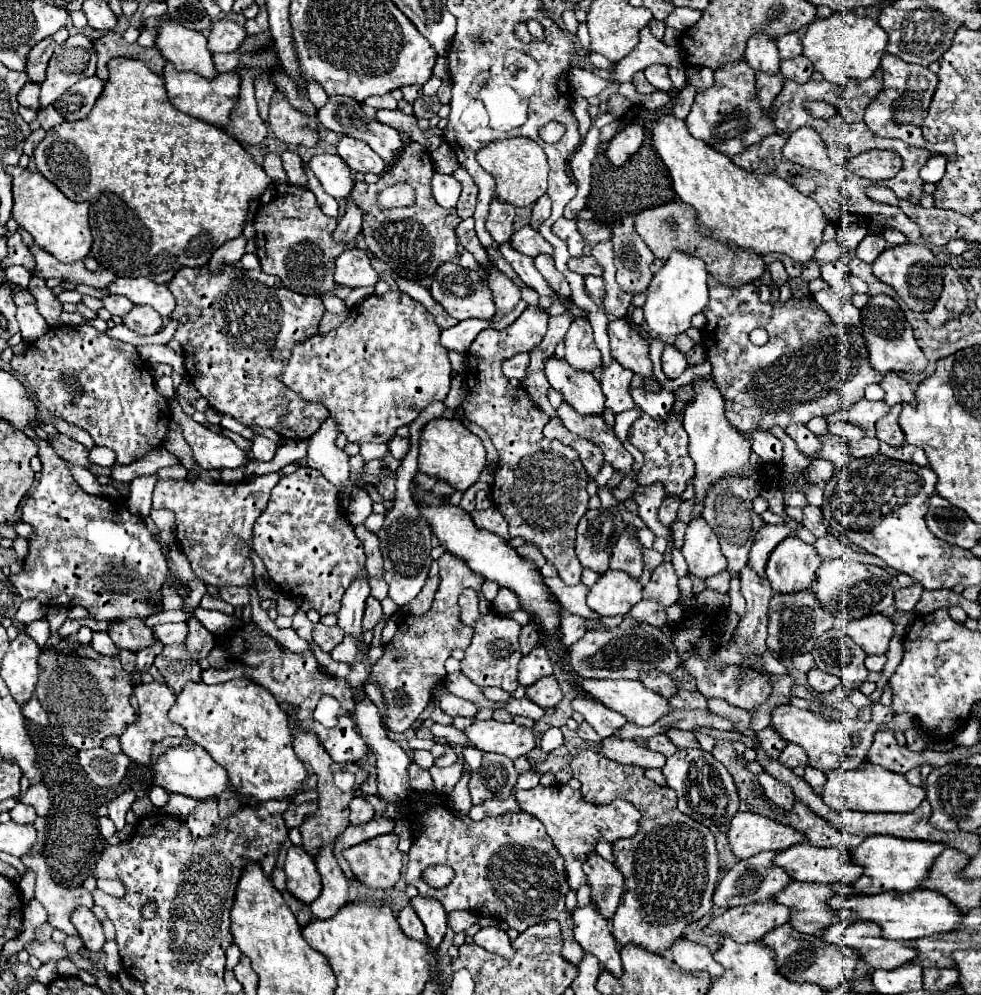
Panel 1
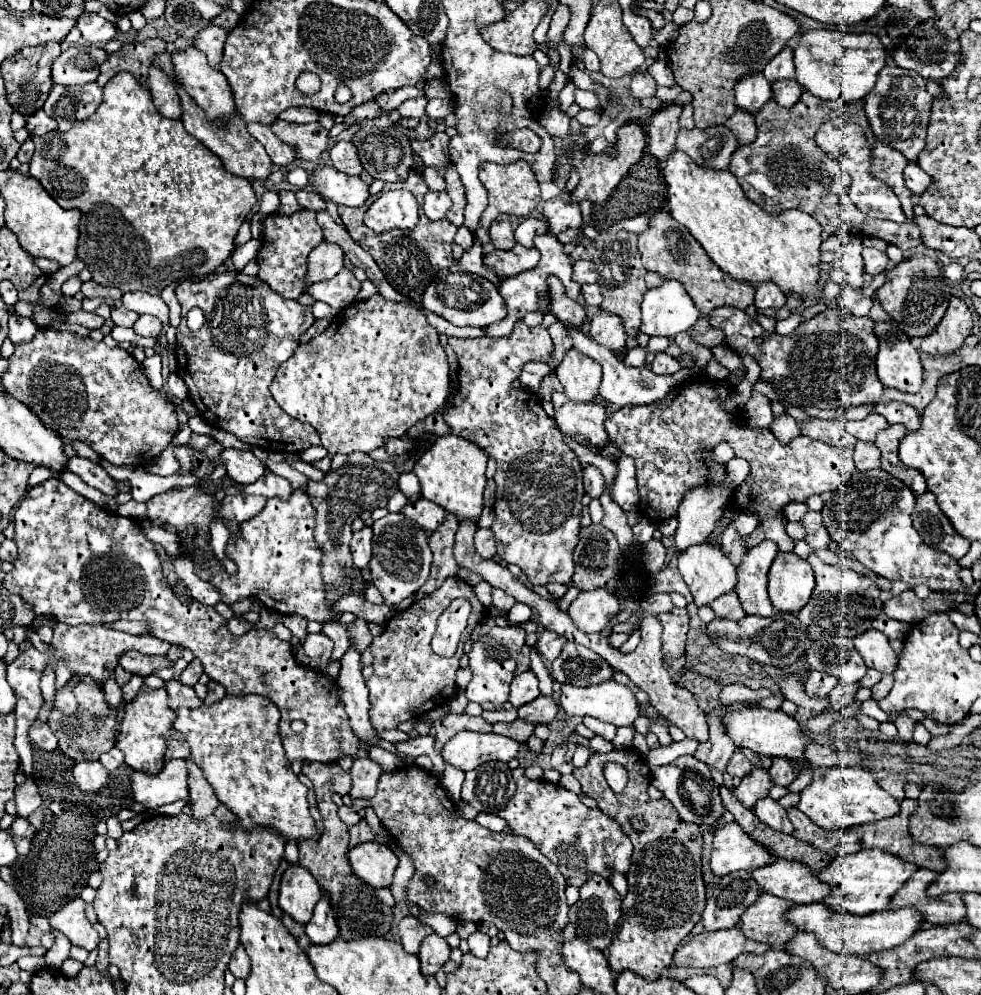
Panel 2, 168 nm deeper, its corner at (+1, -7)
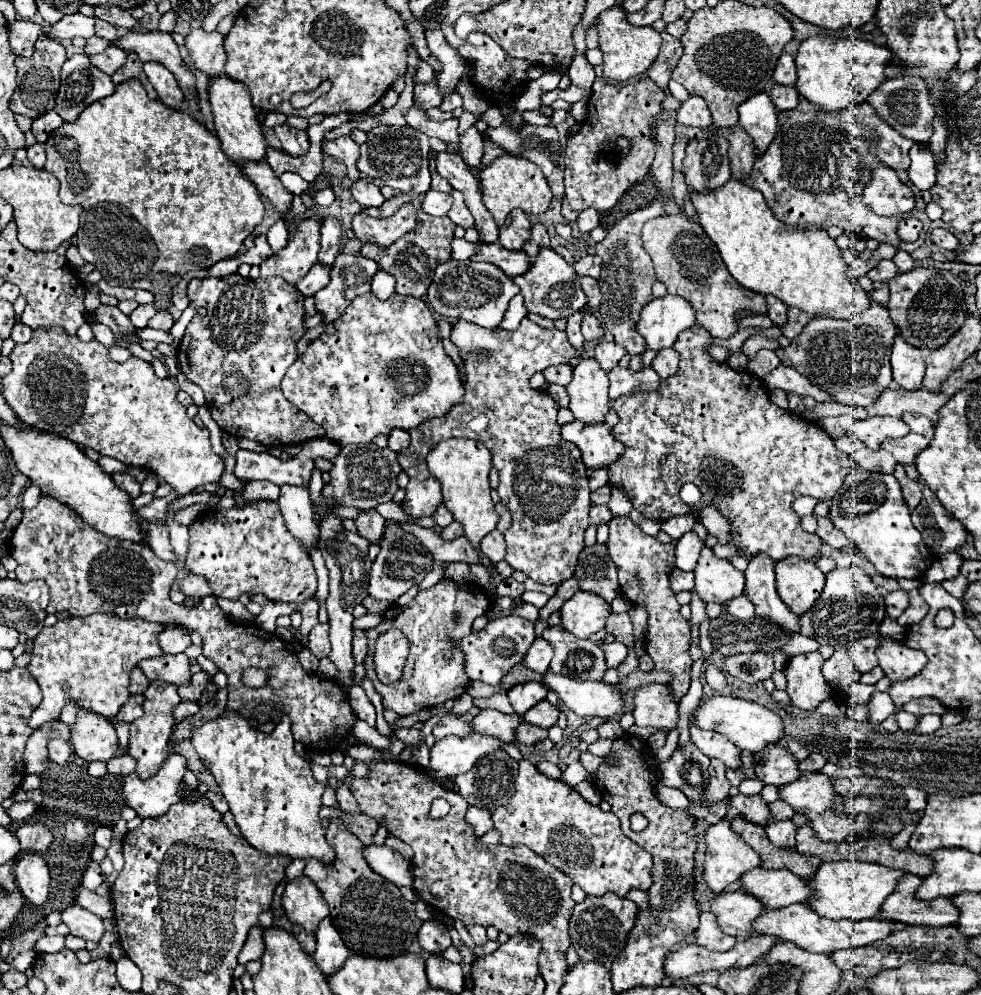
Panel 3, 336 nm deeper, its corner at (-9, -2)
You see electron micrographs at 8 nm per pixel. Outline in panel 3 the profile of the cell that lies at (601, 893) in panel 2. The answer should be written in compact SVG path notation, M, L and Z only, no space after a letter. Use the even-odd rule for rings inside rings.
M603 894L603 896L587 896L581 904L575 904L571 916L571 944L577 948L581 960L595 960L603 966L611 966L613 958L625 948L625 938L635 924L637 906L635 902L621 898L617 894Z

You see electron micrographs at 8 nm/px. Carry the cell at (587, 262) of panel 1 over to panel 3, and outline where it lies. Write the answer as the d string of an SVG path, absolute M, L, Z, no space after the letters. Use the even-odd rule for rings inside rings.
M585 254L575 262L575 272L579 276L593 276L599 278L601 272L601 258L597 258L597 254Z

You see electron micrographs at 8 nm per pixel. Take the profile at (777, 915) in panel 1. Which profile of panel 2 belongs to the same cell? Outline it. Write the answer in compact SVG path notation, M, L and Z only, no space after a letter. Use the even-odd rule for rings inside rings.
M731 927L725 931L695 935L675 951L671 967L719 967L723 963L731 963L741 953L763 955L767 949L767 943L751 941L743 937L737 927Z

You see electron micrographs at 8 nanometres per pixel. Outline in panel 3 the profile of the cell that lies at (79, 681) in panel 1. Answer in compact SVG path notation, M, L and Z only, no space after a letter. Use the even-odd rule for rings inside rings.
M77 708L77 720L71 728L71 744L75 754L85 762L111 760L119 752L117 732L111 720L101 718L85 708Z

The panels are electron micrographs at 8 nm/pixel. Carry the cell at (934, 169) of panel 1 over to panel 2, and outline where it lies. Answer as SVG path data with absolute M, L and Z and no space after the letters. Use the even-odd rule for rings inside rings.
M909 163L903 175L905 175L905 187L915 195L921 195L931 185L931 177L917 163Z

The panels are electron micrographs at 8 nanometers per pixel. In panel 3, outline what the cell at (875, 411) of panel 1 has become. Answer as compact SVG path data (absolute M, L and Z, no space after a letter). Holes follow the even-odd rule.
M873 416L865 420L857 420L851 430L861 442L865 442L867 448L879 450L881 442L885 438L899 438L909 432L909 426L901 422L901 418L891 418L891 416Z

